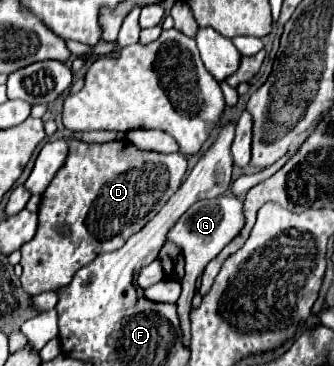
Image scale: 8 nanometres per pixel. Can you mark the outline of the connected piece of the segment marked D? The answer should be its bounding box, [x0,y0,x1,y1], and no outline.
[21,132,187,296]

